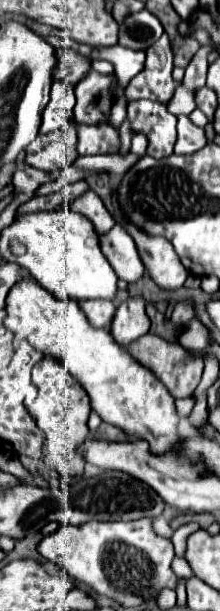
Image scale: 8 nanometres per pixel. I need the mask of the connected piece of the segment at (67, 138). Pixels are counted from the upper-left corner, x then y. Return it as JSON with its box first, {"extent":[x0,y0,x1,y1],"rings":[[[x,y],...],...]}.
{"extent":[24,125,78,171],"rings":[[[70,125],[68,129],[64,129],[62,137],[56,143],[46,145],[38,153],[26,155],[24,161],[30,167],[42,169],[42,171],[56,171],[56,169],[72,167],[76,159],[78,159],[78,151],[76,151],[76,131],[74,131],[74,125]]]}

